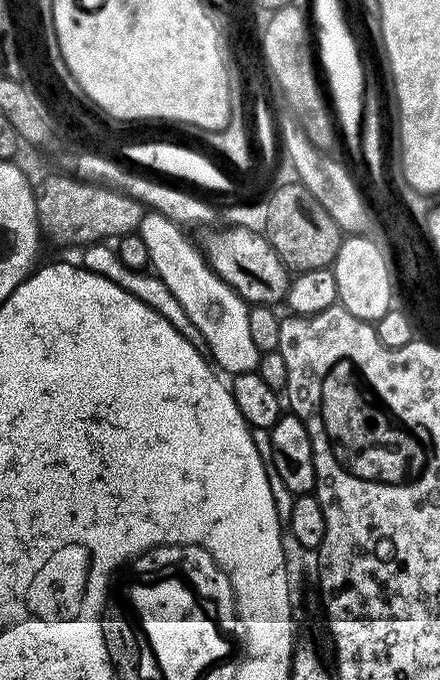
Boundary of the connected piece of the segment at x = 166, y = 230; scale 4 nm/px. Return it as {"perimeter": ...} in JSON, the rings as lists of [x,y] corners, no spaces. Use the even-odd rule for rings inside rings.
{"perimeter":[[[153,210],[145,211],[136,234],[147,248],[149,265],[208,344],[215,362],[230,376],[255,371],[261,353],[250,336],[250,306],[217,276],[205,255],[188,240],[183,227]]]}

